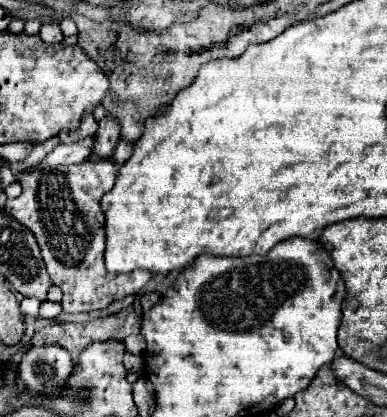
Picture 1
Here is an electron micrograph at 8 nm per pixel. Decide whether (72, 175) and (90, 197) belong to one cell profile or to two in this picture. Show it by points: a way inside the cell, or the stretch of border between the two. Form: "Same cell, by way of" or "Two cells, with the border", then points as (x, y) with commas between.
Same cell, by way of (83, 198)

